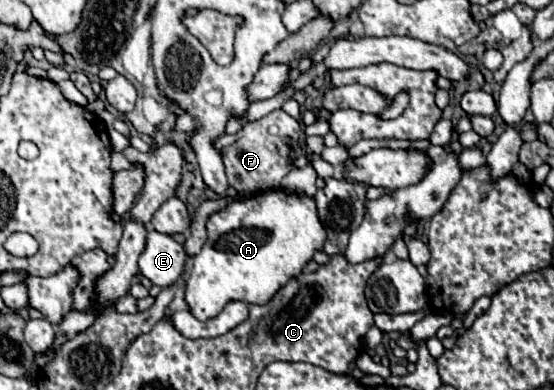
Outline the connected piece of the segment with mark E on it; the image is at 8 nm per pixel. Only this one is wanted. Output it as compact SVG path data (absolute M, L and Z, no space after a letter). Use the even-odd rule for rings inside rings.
M148 229L146 247L138 259L140 273L158 287L176 283L184 273L186 251L170 235Z

